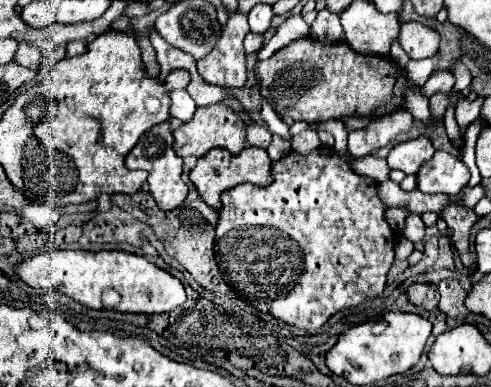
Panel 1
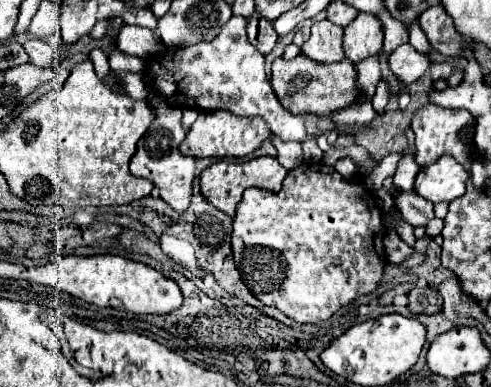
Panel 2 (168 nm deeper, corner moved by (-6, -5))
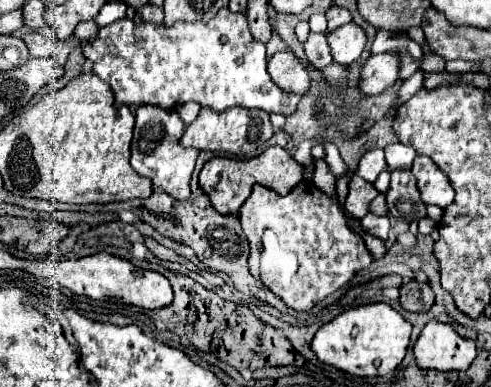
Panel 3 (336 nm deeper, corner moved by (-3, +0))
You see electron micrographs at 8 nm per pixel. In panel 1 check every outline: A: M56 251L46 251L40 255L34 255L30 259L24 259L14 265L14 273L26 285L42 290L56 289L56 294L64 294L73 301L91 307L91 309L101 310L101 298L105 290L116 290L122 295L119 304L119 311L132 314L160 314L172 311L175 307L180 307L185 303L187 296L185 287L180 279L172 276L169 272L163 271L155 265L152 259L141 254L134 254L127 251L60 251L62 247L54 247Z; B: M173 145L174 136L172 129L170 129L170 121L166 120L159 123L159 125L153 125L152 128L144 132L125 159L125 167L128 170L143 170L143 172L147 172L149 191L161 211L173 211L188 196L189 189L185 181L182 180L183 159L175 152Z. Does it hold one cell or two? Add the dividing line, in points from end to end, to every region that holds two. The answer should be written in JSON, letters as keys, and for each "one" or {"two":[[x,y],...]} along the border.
{"A":"one","B":"one"}

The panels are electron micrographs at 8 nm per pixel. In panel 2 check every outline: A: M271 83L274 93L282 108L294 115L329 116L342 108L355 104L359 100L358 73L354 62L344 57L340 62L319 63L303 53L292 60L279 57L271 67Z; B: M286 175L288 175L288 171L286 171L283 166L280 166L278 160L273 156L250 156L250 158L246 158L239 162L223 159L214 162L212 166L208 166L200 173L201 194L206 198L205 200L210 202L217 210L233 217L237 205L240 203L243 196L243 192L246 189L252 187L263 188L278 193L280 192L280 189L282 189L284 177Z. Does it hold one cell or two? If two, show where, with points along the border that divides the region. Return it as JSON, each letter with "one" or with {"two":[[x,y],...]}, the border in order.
{"A":"one","B":"one"}

